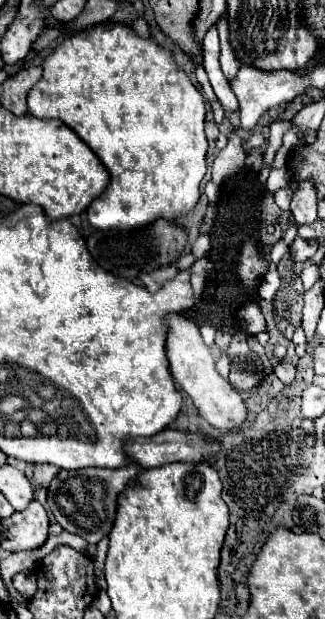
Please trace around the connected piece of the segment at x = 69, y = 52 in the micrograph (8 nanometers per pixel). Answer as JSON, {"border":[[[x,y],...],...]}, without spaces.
{"border":[[[102,23],[84,31],[78,31],[74,35],[64,37],[54,49],[52,53],[44,59],[44,75],[42,79],[36,83],[36,87],[32,87],[32,91],[28,93],[28,109],[34,117],[40,119],[60,119],[64,121],[96,155],[98,159],[104,163],[104,167],[110,173],[110,183],[108,187],[102,191],[100,197],[96,197],[90,205],[88,205],[88,221],[92,227],[96,229],[122,229],[122,231],[136,231],[136,229],[144,229],[148,225],[152,225],[158,219],[166,219],[170,223],[178,221],[178,217],[188,215],[198,199],[200,199],[200,183],[206,175],[206,149],[208,149],[208,141],[204,137],[204,99],[200,95],[200,91],[194,87],[194,83],[188,79],[188,75],[174,63],[172,53],[162,49],[160,45],[156,45],[152,39],[140,39],[134,29],[130,25],[124,23]]]}

